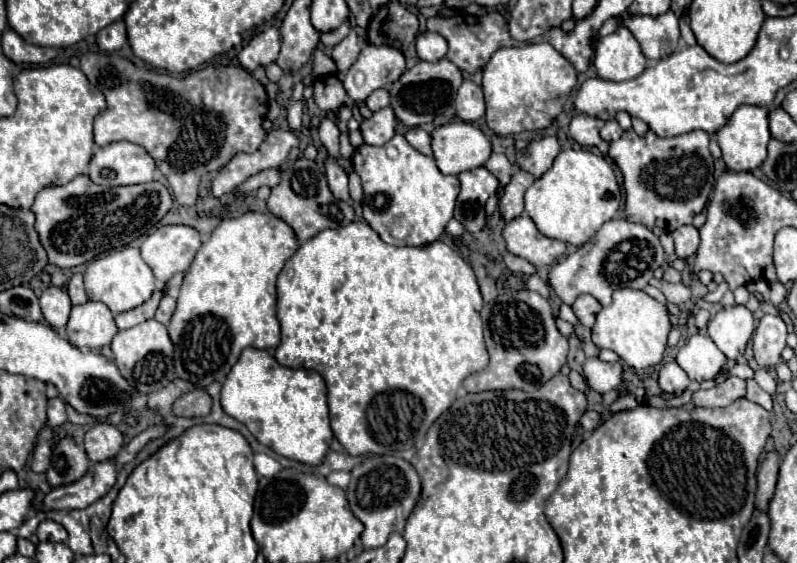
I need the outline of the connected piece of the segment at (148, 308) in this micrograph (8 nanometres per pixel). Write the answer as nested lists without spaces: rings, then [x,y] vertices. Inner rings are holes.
[[[157,289],[157,291],[153,293],[153,297],[151,297],[149,301],[145,301],[143,305],[139,305],[139,307],[135,307],[135,309],[131,309],[131,311],[125,311],[125,313],[115,315],[115,325],[117,325],[117,329],[129,329],[129,327],[135,327],[135,325],[151,319],[151,317],[155,315],[155,309],[157,309],[161,297],[163,297],[163,291]]]

